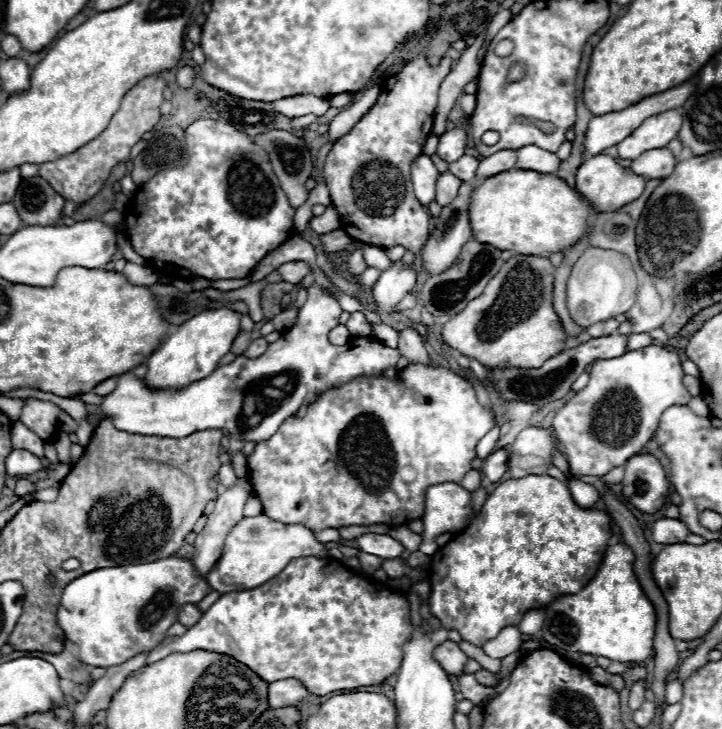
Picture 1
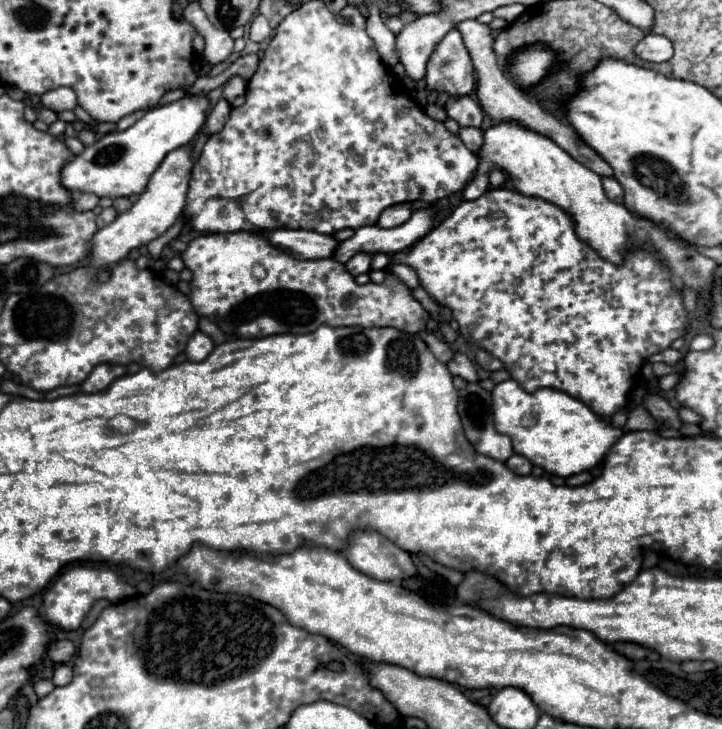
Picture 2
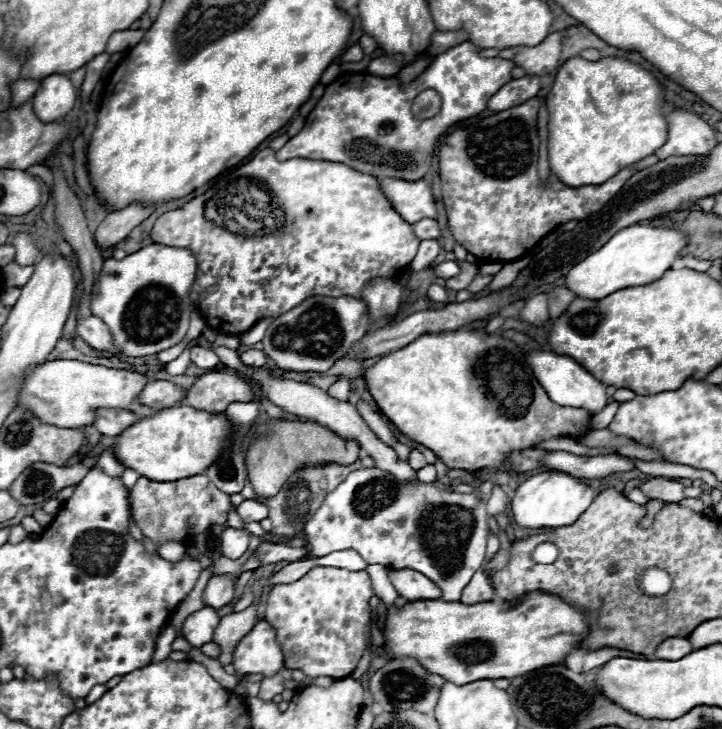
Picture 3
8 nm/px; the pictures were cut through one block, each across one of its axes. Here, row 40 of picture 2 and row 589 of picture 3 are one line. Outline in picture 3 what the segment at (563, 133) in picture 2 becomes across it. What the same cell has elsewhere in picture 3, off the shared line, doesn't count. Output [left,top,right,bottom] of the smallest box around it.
[462,570,494,604]

